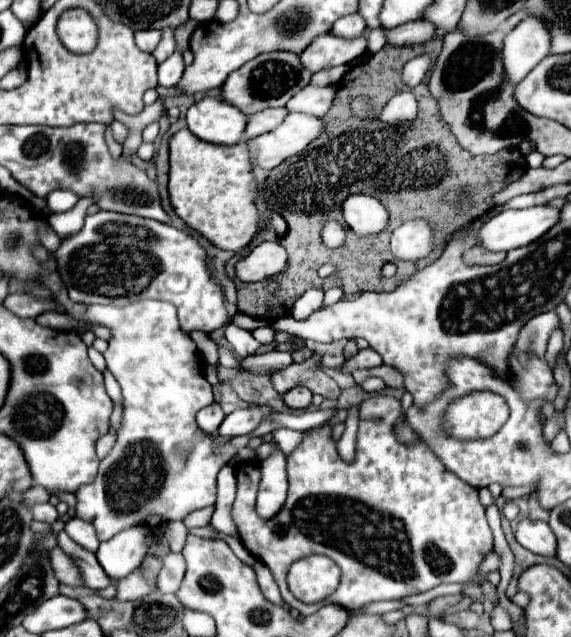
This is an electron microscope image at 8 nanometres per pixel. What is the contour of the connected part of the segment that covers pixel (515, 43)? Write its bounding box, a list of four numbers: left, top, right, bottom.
[502,16,550,86]

